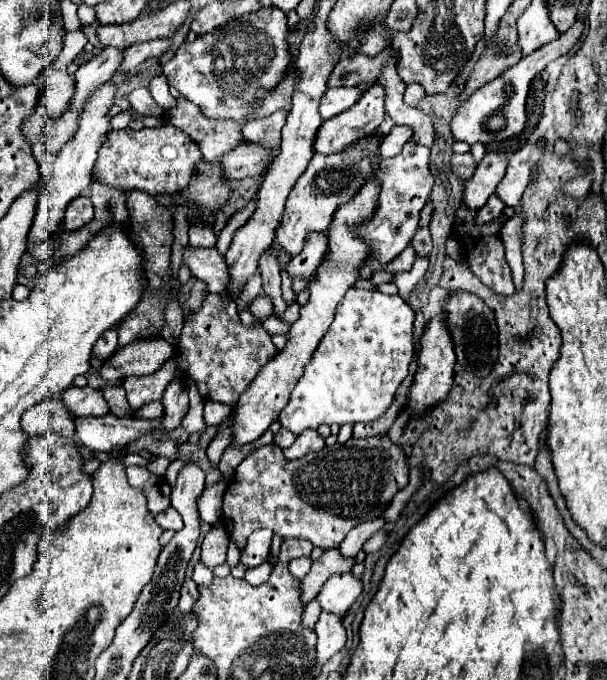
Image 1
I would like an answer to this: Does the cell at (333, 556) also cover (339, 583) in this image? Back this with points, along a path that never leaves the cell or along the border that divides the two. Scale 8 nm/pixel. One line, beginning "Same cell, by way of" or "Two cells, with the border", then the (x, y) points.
Two cells, with the border (317, 597), (319, 591), (322, 589), (322, 586), (324, 586), (326, 580), (328, 580), (330, 576), (333, 576), (337, 573), (351, 572)

